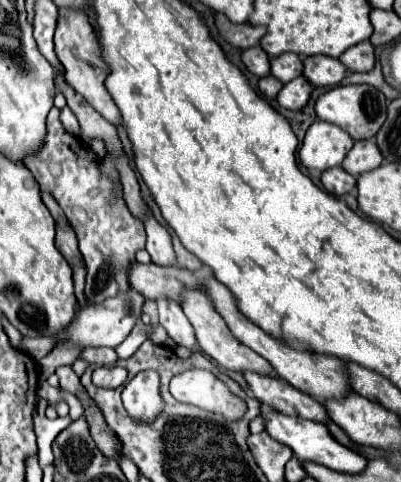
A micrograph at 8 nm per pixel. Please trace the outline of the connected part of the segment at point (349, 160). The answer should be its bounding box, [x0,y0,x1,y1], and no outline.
[343,138,383,178]

